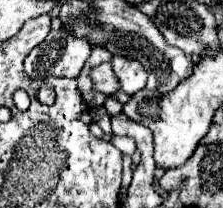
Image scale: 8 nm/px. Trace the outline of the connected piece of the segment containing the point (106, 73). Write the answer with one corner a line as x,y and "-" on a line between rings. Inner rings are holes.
99,64
99,66
91,68
89,76
91,76
95,92
113,94
113,92
119,90
119,84
117,84
117,78
115,78
115,74
111,70
111,64

